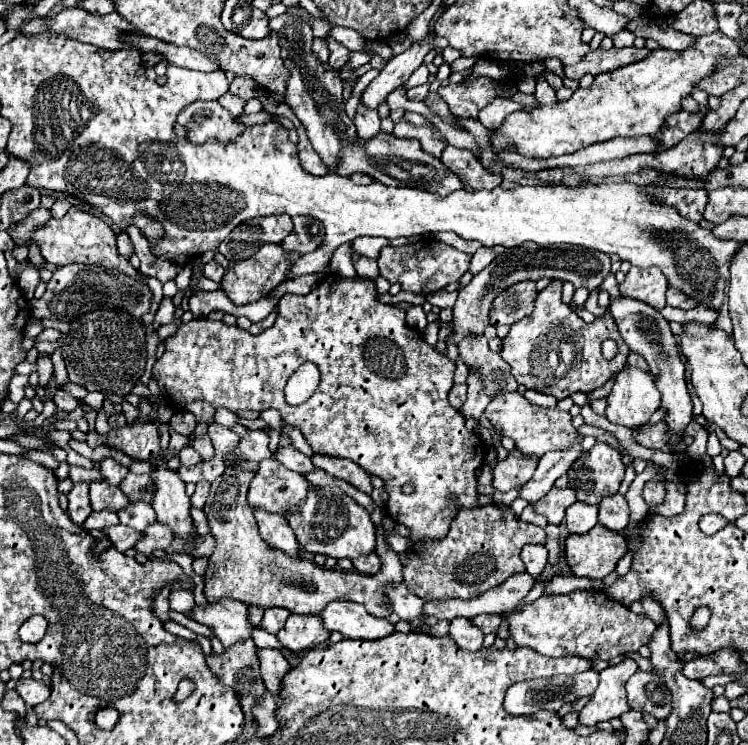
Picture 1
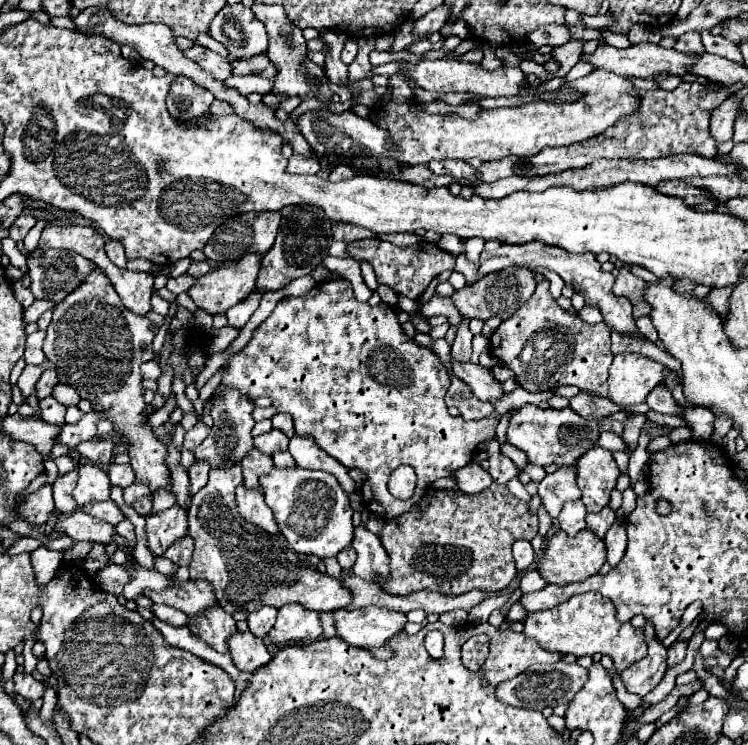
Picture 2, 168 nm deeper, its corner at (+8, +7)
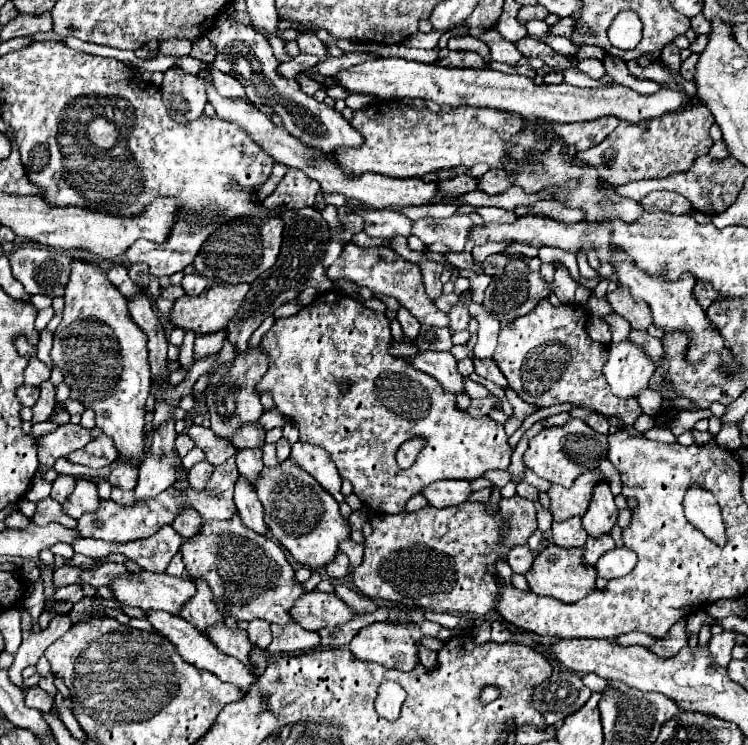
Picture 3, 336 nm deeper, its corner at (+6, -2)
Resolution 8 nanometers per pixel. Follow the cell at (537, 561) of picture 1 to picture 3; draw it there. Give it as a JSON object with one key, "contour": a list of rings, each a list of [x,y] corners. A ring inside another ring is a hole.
{"contour":[[[517,546],[517,548],[513,548],[513,552],[509,552],[507,562],[515,574],[527,574],[527,570],[533,564],[533,554],[531,554],[529,546]]]}

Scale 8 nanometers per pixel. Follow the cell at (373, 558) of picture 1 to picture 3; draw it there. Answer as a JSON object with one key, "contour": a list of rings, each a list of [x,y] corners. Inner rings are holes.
{"contour":[[[337,554],[337,560],[333,560],[333,564],[329,564],[329,568],[325,568],[329,578],[347,578],[349,576],[349,558],[345,554]]]}

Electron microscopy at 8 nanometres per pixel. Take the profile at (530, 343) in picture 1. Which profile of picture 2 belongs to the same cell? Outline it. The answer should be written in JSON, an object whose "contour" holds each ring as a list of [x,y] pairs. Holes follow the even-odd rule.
{"contour":[[[543,279],[533,297],[519,307],[519,311],[515,311],[513,317],[505,319],[497,331],[491,335],[491,353],[505,365],[509,367],[515,377],[517,383],[531,393],[539,393],[539,391],[549,391],[555,389],[559,385],[575,385],[581,391],[587,393],[595,393],[599,397],[607,397],[607,369],[611,365],[613,353],[611,353],[611,339],[609,339],[609,327],[605,323],[597,323],[597,325],[589,325],[585,323],[581,317],[571,315],[569,311],[561,309],[557,305],[557,301],[551,297],[549,293],[549,281]]]}

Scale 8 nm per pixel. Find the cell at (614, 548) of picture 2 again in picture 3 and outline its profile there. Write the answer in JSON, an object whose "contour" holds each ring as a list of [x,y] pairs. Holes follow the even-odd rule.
{"contour":[[[617,546],[599,558],[599,562],[595,564],[597,576],[607,578],[607,580],[621,578],[635,568],[635,562],[637,562],[637,556],[633,554],[633,550],[625,546]]]}

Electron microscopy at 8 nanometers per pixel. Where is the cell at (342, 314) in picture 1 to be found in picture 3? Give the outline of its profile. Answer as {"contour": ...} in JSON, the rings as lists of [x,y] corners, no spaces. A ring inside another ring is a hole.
{"contour":[[[331,290],[319,294],[315,304],[303,306],[295,316],[275,320],[261,340],[261,350],[269,358],[269,368],[255,386],[257,394],[271,394],[275,408],[297,424],[299,440],[327,450],[341,478],[353,484],[353,492],[361,498],[361,502],[371,506],[373,512],[383,514],[403,512],[405,504],[415,494],[437,480],[475,480],[481,478],[485,470],[505,470],[513,452],[507,444],[503,424],[489,416],[471,418],[467,412],[457,412],[455,394],[447,392],[433,376],[413,368],[409,360],[389,354],[391,344],[393,336],[385,314],[365,308],[361,302],[343,292]],[[343,384],[347,384],[345,392],[341,392]],[[411,436],[423,436],[427,444],[419,452],[415,464],[401,470],[395,464],[395,452]]]}

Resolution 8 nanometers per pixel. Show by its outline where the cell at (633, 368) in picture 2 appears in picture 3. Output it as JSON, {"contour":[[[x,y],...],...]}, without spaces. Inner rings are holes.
{"contour":[[[621,342],[609,348],[609,360],[603,374],[617,398],[637,398],[641,390],[649,388],[653,378],[653,364],[645,352],[633,342]]]}

